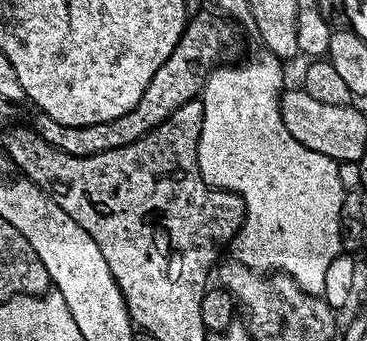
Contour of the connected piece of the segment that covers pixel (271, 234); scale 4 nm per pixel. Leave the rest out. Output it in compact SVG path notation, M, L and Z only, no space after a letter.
M266 52L260 54L260 58L255 58L252 62L243 62L240 66L223 64L218 68L212 69L211 73L208 74L206 83L201 91L203 123L201 124L201 140L199 141L199 171L203 179L212 188L230 190L232 195L238 196L243 200L245 213L243 215L243 226L236 234L233 243L233 249L235 249L235 254L233 254L234 261L245 264L250 270L287 274L305 292L322 296L325 292L325 272L329 269L329 264L333 264L335 257L341 253L339 217L341 216L341 204L343 203L345 189L339 175L340 163L335 162L329 156L321 156L321 152L313 152L309 148L305 148L305 144L301 144L297 140L293 140L293 136L289 136L279 111L279 96L285 89L283 70L279 67L282 66L280 59Z

